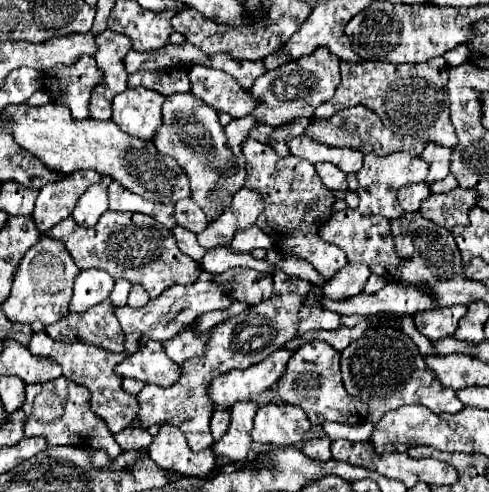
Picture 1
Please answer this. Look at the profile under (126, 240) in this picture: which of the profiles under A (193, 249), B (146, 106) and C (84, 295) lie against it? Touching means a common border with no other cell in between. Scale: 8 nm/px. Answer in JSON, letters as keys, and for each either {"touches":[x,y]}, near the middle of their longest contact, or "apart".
{"A":{"touches":[180,250]},"B":"apart","C":{"touches":[101,270]}}

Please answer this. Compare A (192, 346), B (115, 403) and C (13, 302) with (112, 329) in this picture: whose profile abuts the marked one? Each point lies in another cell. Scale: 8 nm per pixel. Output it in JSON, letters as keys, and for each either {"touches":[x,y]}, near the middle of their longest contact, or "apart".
{"A":"apart","B":{"touches":[83,342]},"C":{"touches":[58,320]}}

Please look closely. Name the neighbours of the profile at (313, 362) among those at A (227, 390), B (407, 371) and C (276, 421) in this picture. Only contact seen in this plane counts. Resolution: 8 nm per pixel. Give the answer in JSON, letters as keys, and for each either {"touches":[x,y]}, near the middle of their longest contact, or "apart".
{"A":{"touches":[284,370]},"B":{"touches":[347,391]},"C":{"touches":[302,409]}}

